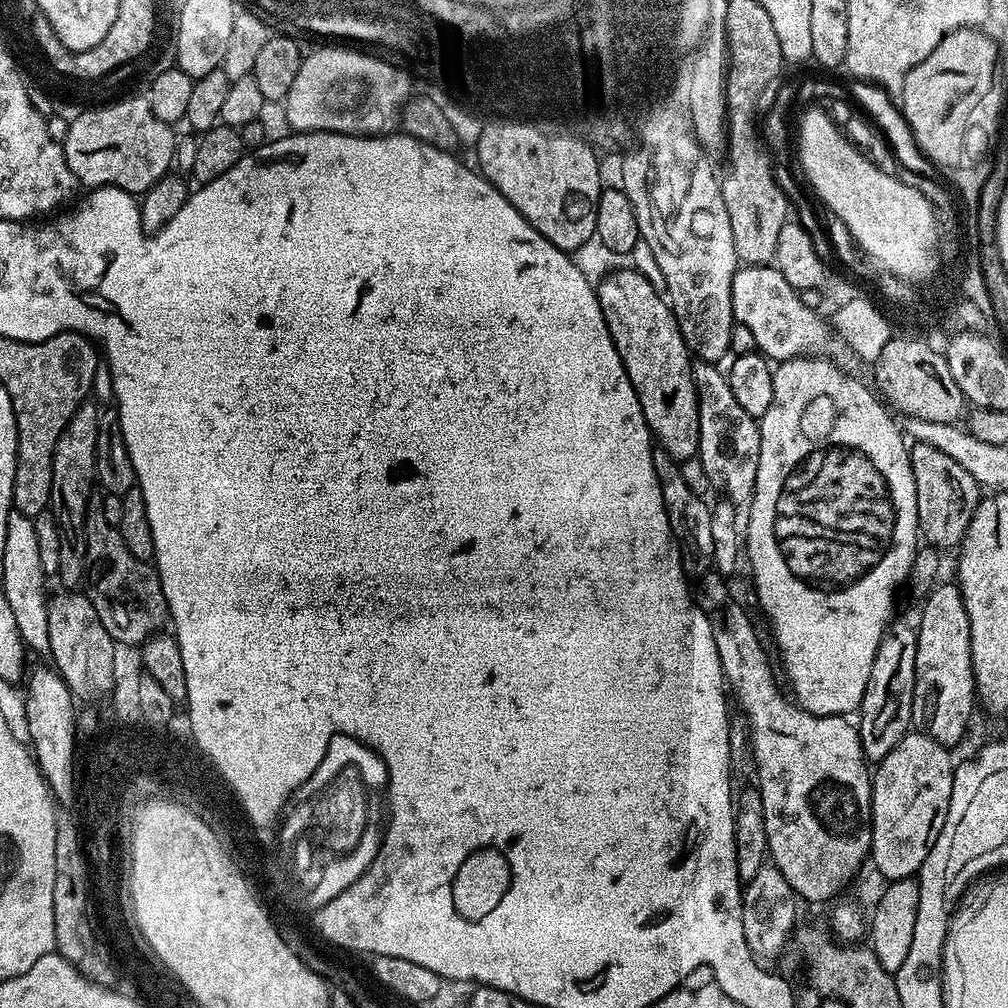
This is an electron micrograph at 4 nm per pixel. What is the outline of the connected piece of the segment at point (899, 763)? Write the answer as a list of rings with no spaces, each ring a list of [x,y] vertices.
[[[917,730],[904,736],[902,742],[890,750],[886,758],[880,760],[872,774],[871,796],[871,850],[873,863],[885,881],[906,880],[915,877],[922,862],[937,841],[949,812],[950,794],[953,793],[954,760],[951,760],[945,745],[930,738],[926,732]]]

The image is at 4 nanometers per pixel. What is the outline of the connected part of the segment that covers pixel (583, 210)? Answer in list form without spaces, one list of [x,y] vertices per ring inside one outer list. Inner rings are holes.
[[[515,119],[488,122],[482,130],[482,138],[478,138],[474,146],[474,152],[484,179],[489,180],[500,191],[501,197],[515,208],[516,214],[530,222],[530,226],[534,226],[534,230],[542,234],[542,238],[554,242],[558,250],[573,254],[587,239],[596,234],[596,211],[602,191],[602,164],[596,160],[591,143],[588,142],[588,145],[586,141],[568,135],[560,132],[549,135],[543,127],[535,123],[517,122]]]

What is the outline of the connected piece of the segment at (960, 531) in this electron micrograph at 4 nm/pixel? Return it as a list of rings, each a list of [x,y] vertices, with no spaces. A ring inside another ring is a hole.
[[[913,443],[910,455],[918,494],[919,535],[936,549],[955,549],[964,539],[970,518],[980,504],[982,489],[968,471],[954,462],[954,458],[946,458],[946,454],[942,454],[942,450],[934,450],[934,446]]]

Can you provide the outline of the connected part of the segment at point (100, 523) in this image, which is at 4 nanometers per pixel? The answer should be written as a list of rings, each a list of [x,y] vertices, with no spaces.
[[[89,503],[86,522],[84,523],[84,562],[86,565],[86,594],[102,618],[102,626],[112,635],[117,645],[143,645],[161,631],[163,624],[169,623],[170,617],[166,606],[166,594],[162,594],[162,582],[155,567],[147,560],[134,558],[126,550],[119,527],[106,522],[102,514],[102,503]]]

